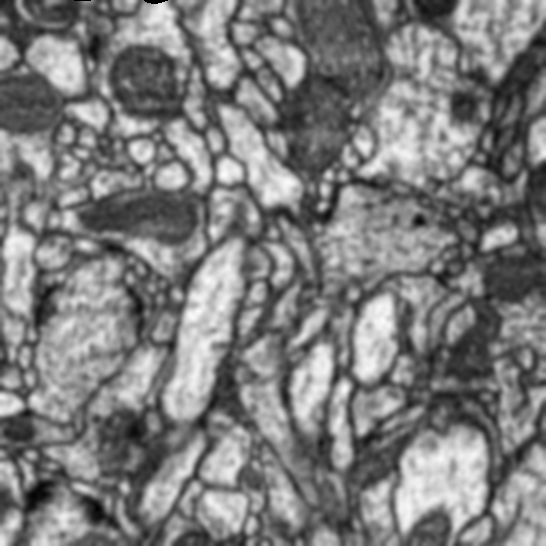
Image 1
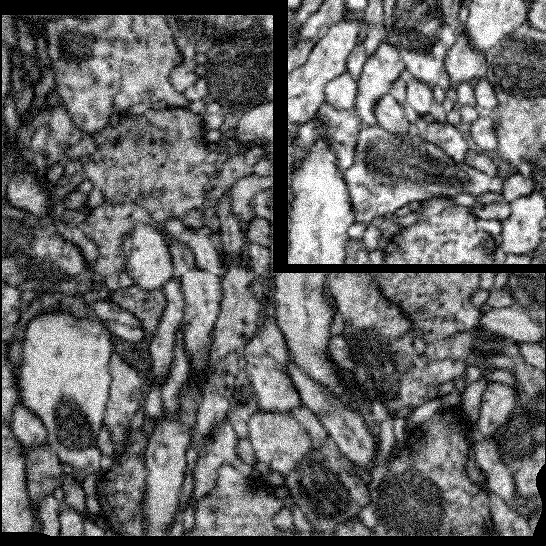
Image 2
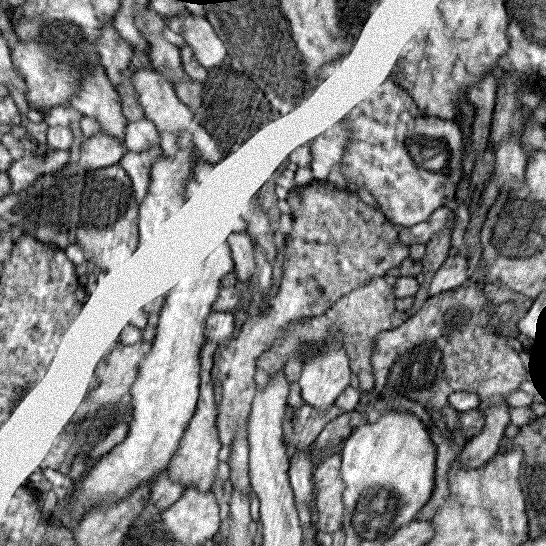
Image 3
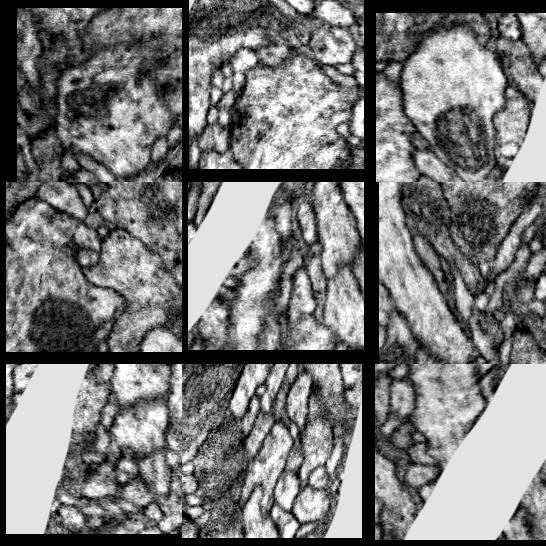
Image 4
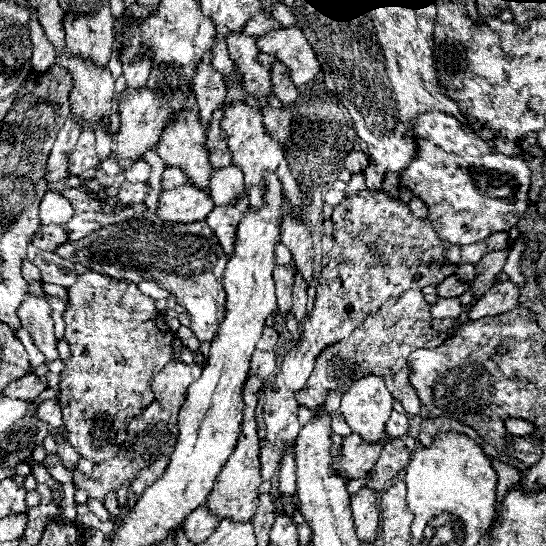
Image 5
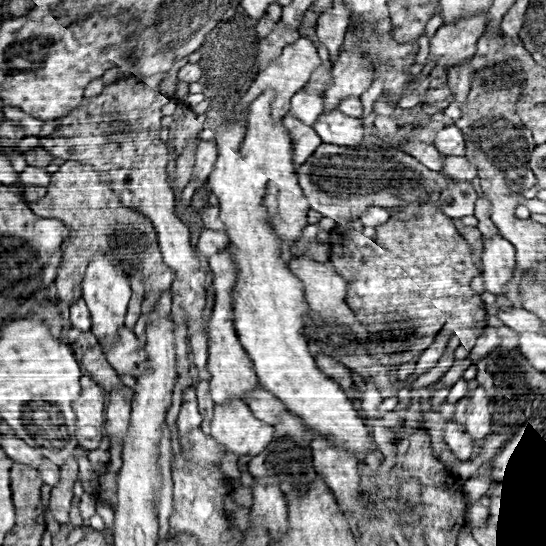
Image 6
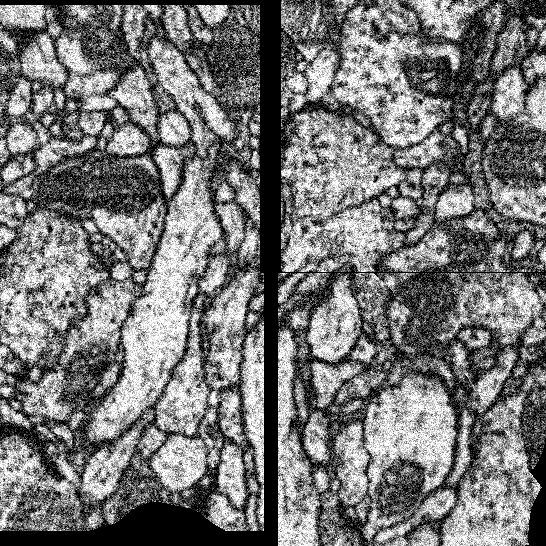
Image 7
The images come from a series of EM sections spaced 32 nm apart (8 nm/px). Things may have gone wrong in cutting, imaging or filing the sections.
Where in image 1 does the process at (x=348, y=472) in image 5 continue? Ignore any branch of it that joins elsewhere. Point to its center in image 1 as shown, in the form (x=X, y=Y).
(x=370, y=409)

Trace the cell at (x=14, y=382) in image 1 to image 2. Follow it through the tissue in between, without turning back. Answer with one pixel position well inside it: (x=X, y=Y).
(x=497, y=298)

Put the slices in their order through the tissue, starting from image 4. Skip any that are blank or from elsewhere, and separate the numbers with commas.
4, 6, 5, 3, 7, 2, 1

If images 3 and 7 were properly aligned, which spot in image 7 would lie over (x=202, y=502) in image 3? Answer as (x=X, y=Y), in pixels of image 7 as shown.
(x=188, y=445)

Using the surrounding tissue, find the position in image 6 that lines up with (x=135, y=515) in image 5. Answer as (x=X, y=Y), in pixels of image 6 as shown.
(x=344, y=406)

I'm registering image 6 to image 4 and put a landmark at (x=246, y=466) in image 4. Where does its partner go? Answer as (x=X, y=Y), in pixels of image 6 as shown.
(x=259, y=64)

